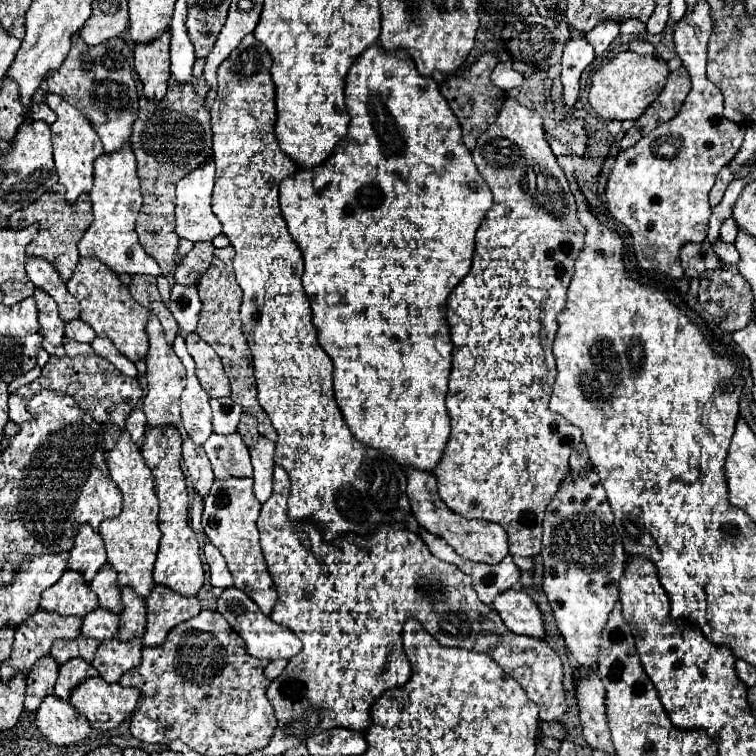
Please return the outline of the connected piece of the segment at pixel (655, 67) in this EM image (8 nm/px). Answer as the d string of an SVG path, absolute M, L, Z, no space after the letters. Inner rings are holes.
M622 51L592 77L590 105L602 119L638 119L650 103L662 93L666 77L670 75L668 63L656 55L636 55L634 51Z

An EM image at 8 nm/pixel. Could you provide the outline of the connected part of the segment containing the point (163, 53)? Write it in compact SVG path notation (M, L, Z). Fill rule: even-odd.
M168 29L150 43L136 43L134 47L134 69L144 85L144 95L148 99L160 101L166 95L170 77L168 49L170 49Z

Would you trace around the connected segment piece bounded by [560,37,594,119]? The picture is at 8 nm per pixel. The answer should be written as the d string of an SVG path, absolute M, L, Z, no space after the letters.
M572 37L562 55L562 85L564 85L564 105L566 105L566 115L568 119L574 117L574 105L578 101L578 91L580 91L580 75L584 67L588 67L594 61L594 49L584 37Z

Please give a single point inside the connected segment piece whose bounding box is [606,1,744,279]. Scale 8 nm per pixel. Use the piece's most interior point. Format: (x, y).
(659, 188)

